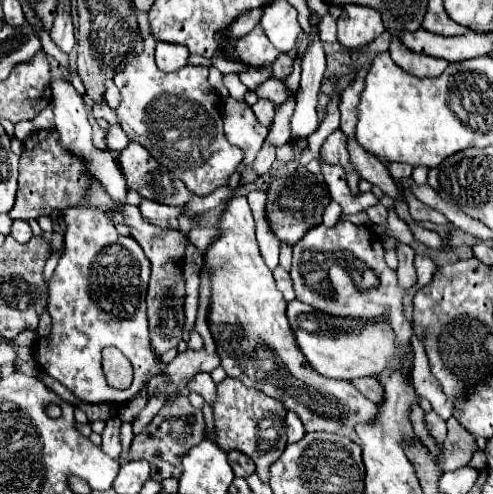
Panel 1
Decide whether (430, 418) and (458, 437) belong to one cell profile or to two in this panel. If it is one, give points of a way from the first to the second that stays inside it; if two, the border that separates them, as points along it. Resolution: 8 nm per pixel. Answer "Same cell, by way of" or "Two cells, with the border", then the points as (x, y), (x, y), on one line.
Two cells, with the border (430, 434), (435, 443), (442, 444), (442, 442), (444, 442), (444, 440), (446, 439), (448, 433), (446, 422)

